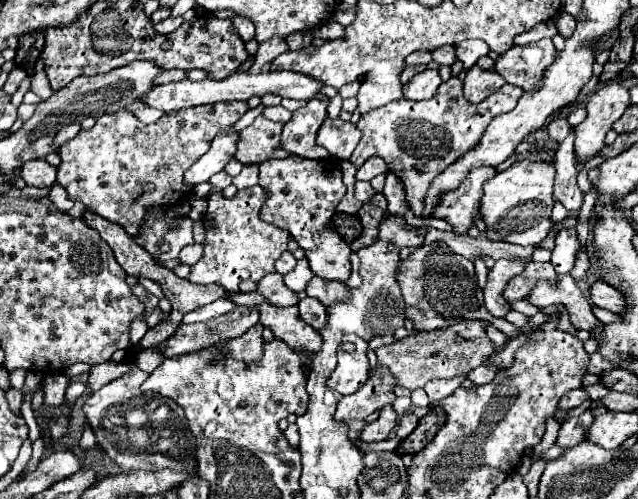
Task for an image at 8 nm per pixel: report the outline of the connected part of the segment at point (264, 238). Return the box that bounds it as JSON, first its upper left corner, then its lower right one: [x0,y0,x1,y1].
[190,186,290,292]

